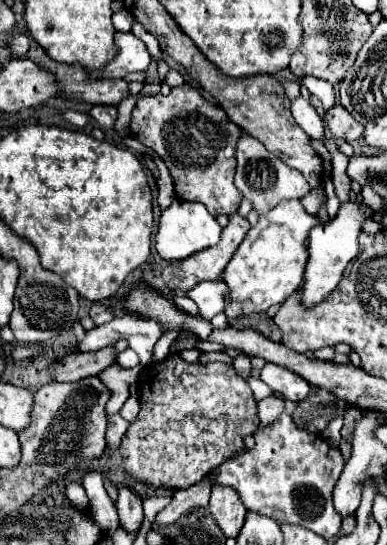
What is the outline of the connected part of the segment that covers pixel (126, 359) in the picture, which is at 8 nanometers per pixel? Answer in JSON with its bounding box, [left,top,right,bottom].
[117,348,139,368]

